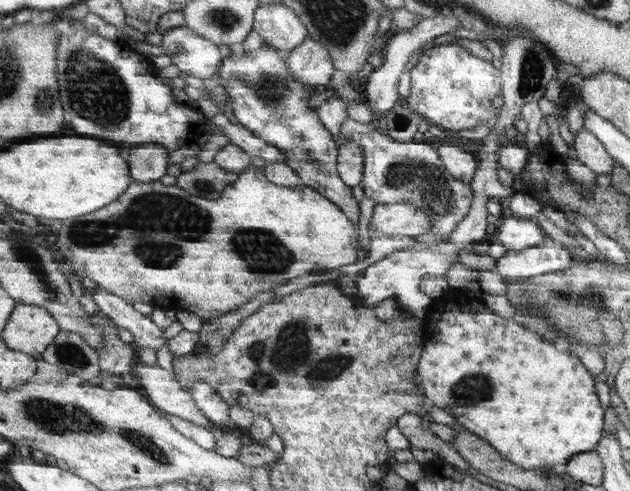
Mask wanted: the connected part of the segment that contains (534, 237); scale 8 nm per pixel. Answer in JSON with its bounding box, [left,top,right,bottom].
[490,216,549,251]

